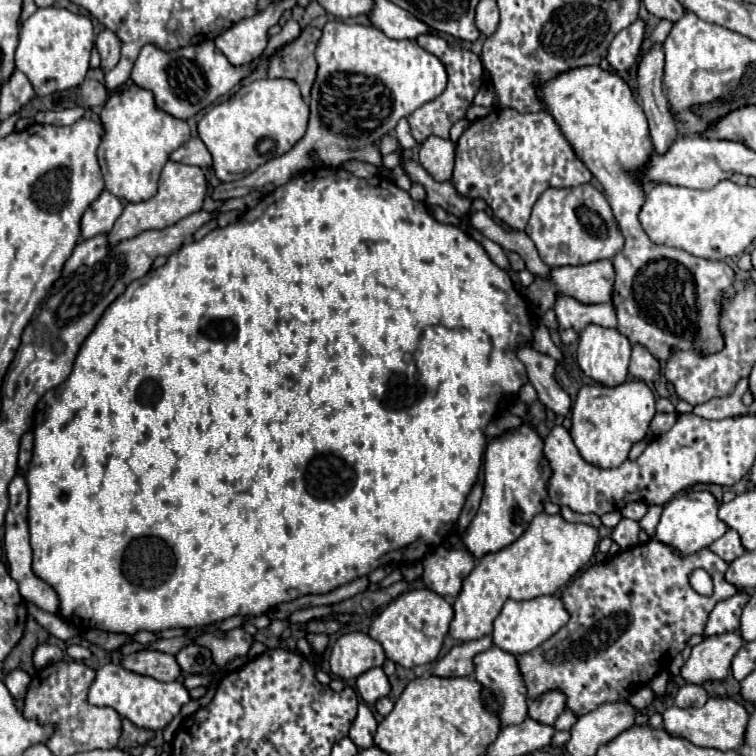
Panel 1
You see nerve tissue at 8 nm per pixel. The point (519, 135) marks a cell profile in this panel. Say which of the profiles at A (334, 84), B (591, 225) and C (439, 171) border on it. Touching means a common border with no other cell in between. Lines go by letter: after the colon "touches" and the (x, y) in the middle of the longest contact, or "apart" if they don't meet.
A: apart
B: touches (545, 190)
C: touches (454, 162)

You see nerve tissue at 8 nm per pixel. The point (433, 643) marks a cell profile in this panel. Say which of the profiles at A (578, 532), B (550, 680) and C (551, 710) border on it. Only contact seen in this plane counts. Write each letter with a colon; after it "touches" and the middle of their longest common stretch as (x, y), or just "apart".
A: touches (453, 616)
B: apart
C: apart

